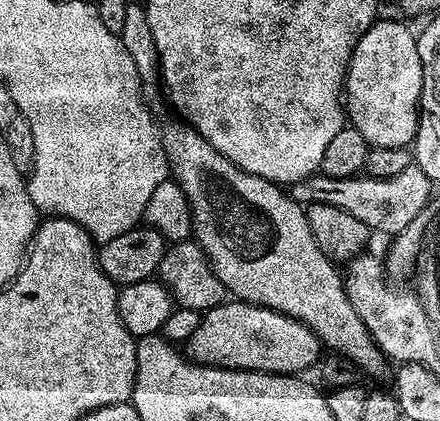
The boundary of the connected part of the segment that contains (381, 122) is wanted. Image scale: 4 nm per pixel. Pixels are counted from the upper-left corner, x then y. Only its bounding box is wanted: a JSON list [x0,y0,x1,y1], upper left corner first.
[344,19,422,148]

